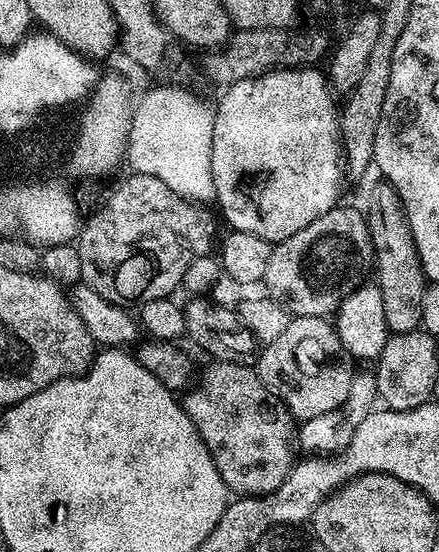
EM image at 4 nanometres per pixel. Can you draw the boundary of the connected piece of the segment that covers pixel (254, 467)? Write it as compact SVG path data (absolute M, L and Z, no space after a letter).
M224 360L211 362L208 365L203 373L201 371L198 373L199 385L195 384L182 397L183 409L189 414L193 426L197 426L197 434L201 434L204 442L209 442L208 448L215 450L211 456L217 456L217 462L219 462L217 466L221 466L222 474L225 474L224 480L231 482L232 493L238 494L241 490L270 490L272 492L273 486L281 486L281 482L285 482L285 478L291 472L291 465L297 460L295 417L287 409L287 405L269 391L265 382L261 382L258 371L254 367L246 368Z

